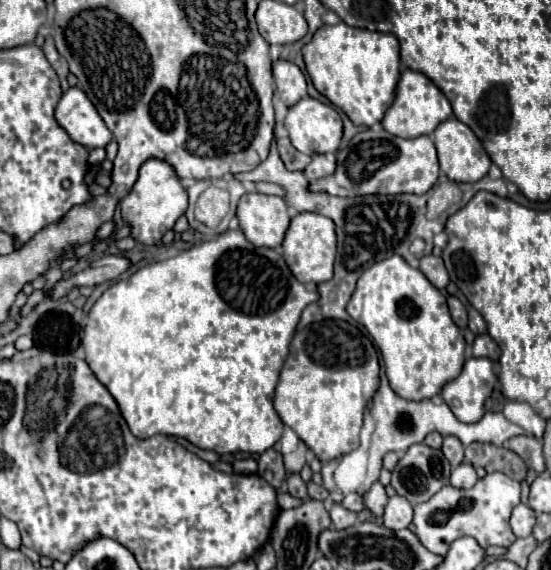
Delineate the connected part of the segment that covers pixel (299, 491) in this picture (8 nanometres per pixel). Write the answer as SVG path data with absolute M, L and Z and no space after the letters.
M292 474L288 480L286 480L286 484L288 484L288 492L290 492L290 496L294 496L294 498L300 498L300 500L308 500L308 494L306 494L306 484L304 484L304 480L300 478L300 474Z

